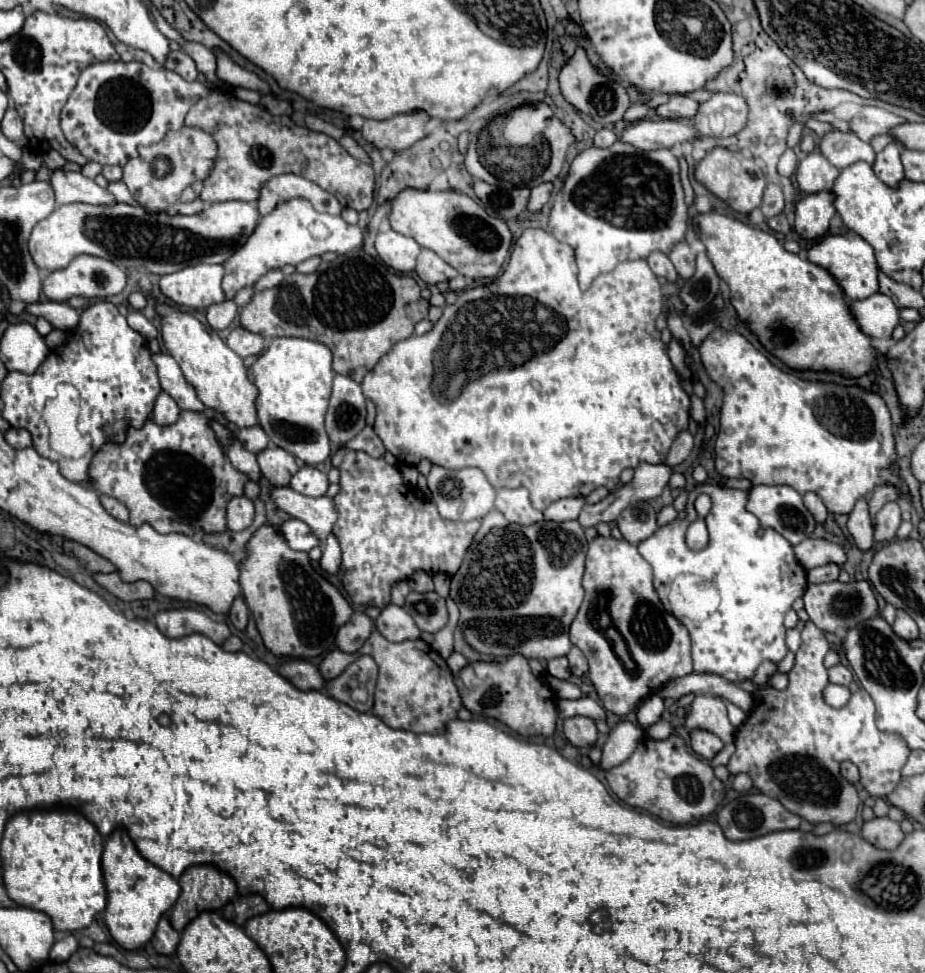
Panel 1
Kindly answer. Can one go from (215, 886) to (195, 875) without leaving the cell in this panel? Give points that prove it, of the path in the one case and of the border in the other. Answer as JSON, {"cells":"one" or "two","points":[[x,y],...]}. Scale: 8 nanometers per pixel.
{"cells":"one","points":[[208,870]]}

